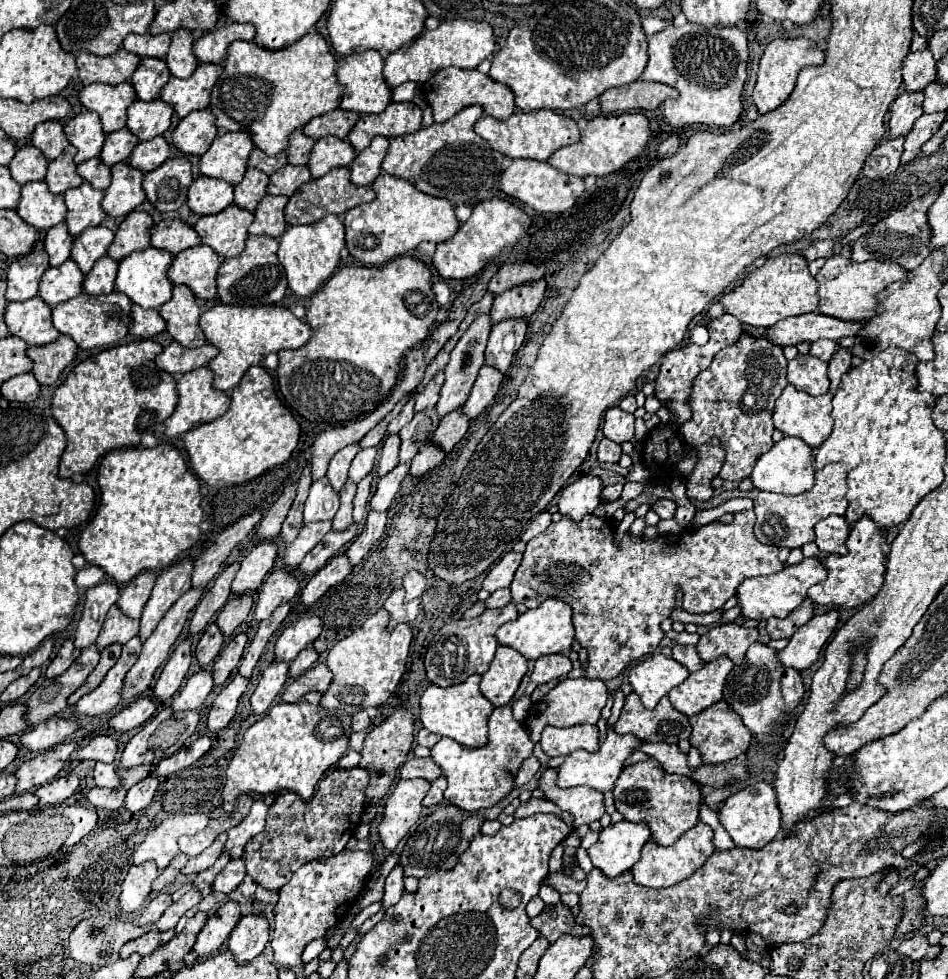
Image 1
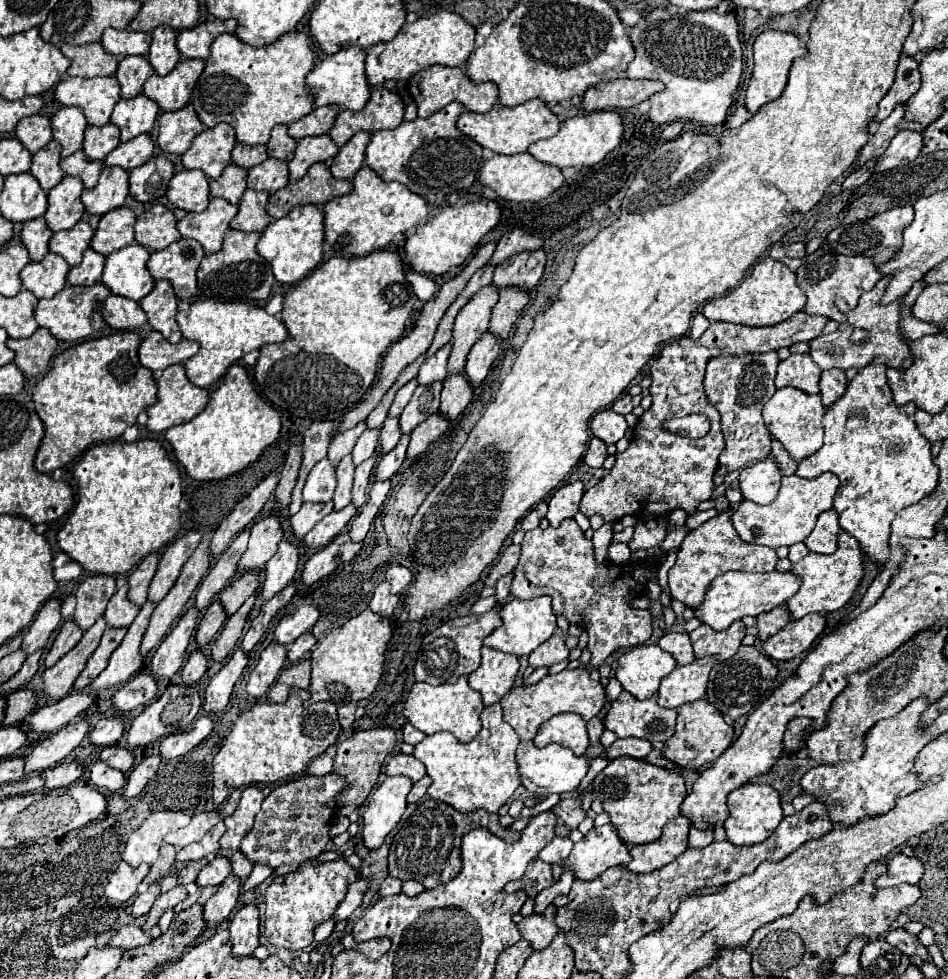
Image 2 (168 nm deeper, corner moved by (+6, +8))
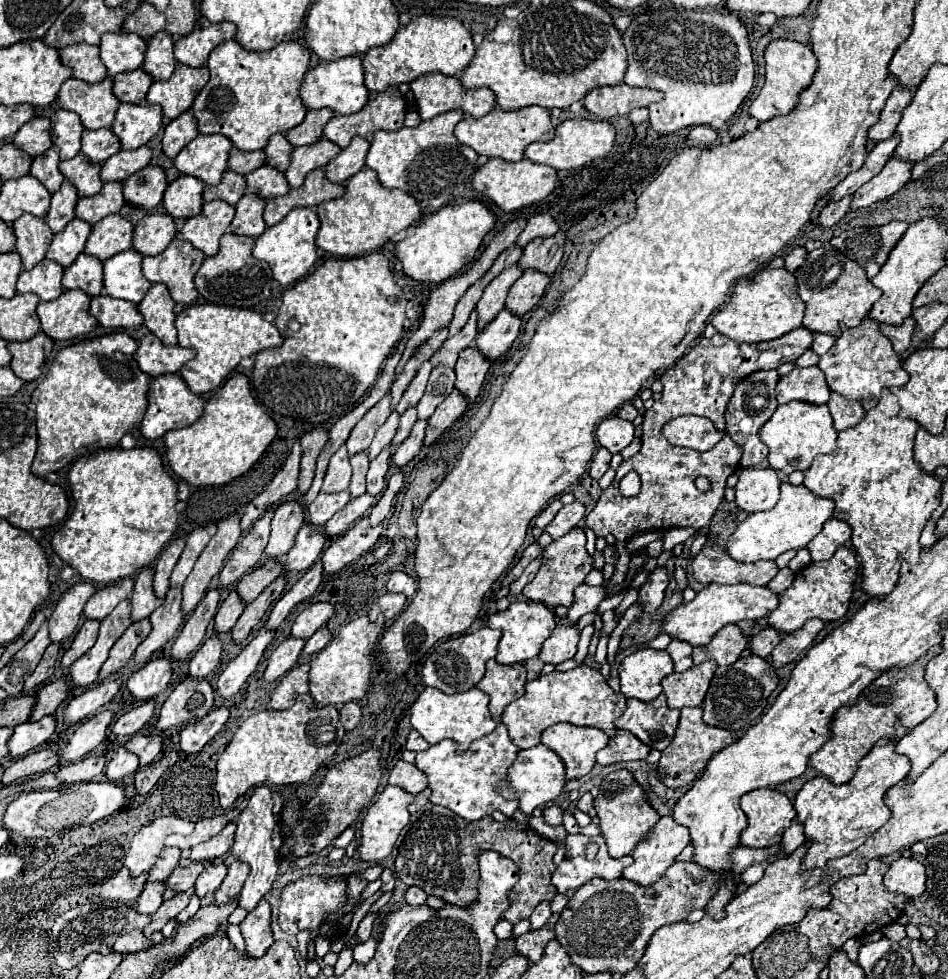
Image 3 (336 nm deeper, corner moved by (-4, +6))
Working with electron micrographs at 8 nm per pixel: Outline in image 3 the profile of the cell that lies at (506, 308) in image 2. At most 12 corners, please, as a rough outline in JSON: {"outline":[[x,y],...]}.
{"outline":[[525,270],[511,286],[507,310],[527,314],[543,296],[549,276]]}

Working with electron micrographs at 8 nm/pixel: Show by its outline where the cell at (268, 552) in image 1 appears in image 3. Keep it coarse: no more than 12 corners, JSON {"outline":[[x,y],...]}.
{"outline":[[283,502],[271,520],[265,556],[285,556],[305,514]]}

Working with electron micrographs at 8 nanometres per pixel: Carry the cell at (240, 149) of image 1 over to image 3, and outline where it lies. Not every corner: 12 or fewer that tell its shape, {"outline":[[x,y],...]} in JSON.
{"outline":[[199,134],[175,158],[183,174],[219,184],[233,144]]}

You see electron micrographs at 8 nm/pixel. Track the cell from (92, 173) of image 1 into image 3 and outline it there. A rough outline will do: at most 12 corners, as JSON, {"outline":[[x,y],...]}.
{"outline":[[85,154],[59,164],[79,196],[101,192],[101,164]]}

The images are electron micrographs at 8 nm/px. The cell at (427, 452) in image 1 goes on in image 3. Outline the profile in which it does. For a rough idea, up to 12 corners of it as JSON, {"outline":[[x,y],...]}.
{"outline":[[453,390],[437,406],[425,430],[431,446],[467,408],[467,400]]}

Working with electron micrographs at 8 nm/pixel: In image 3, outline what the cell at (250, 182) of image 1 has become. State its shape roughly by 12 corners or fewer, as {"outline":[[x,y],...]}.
{"outline":[[227,170],[217,188],[207,188],[209,202],[235,206],[245,194],[245,176]]}

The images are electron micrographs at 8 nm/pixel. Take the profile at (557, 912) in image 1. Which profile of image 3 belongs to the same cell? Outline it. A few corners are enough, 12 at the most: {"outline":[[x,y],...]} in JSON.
{"outline":[[559,914],[539,930],[515,940],[517,952],[531,962],[541,960],[547,942],[555,938]]}

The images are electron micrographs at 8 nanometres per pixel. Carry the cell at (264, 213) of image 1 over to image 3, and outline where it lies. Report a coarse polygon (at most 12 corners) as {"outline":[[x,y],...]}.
{"outline":[[245,194],[235,206],[233,234],[261,236],[265,198]]}

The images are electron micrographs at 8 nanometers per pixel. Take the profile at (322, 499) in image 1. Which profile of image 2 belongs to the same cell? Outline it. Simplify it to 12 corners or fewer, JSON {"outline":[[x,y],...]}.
{"outline":[[319,460],[303,488],[305,502],[327,502],[335,492],[335,468]]}

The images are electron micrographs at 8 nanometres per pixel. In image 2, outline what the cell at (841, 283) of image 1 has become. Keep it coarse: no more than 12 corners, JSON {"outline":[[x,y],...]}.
{"outline":[[827,246],[795,270],[805,312],[845,322],[883,274]]}

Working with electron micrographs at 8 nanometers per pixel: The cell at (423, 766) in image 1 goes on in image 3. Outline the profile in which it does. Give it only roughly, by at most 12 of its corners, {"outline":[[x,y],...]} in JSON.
{"outline":[[399,760],[389,784],[411,794],[427,788],[427,776],[415,764]]}

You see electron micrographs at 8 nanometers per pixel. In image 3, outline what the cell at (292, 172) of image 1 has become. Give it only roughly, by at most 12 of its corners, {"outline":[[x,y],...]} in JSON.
{"outline":[[263,164],[247,174],[247,192],[275,198],[289,192],[285,174]]}

